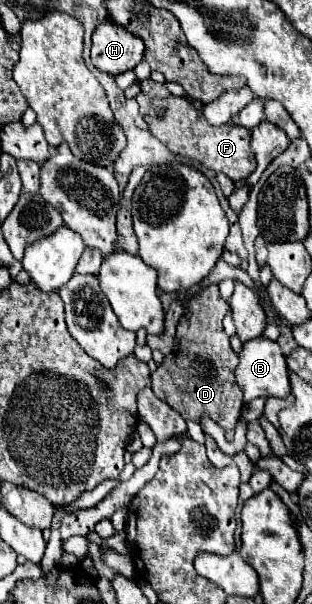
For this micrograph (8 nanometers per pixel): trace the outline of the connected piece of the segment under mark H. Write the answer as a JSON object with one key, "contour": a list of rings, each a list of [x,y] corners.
{"contour":[[[103,20],[93,32],[91,60],[93,66],[107,74],[121,74],[133,70],[143,58],[145,44],[127,28],[117,26],[113,20]]]}

